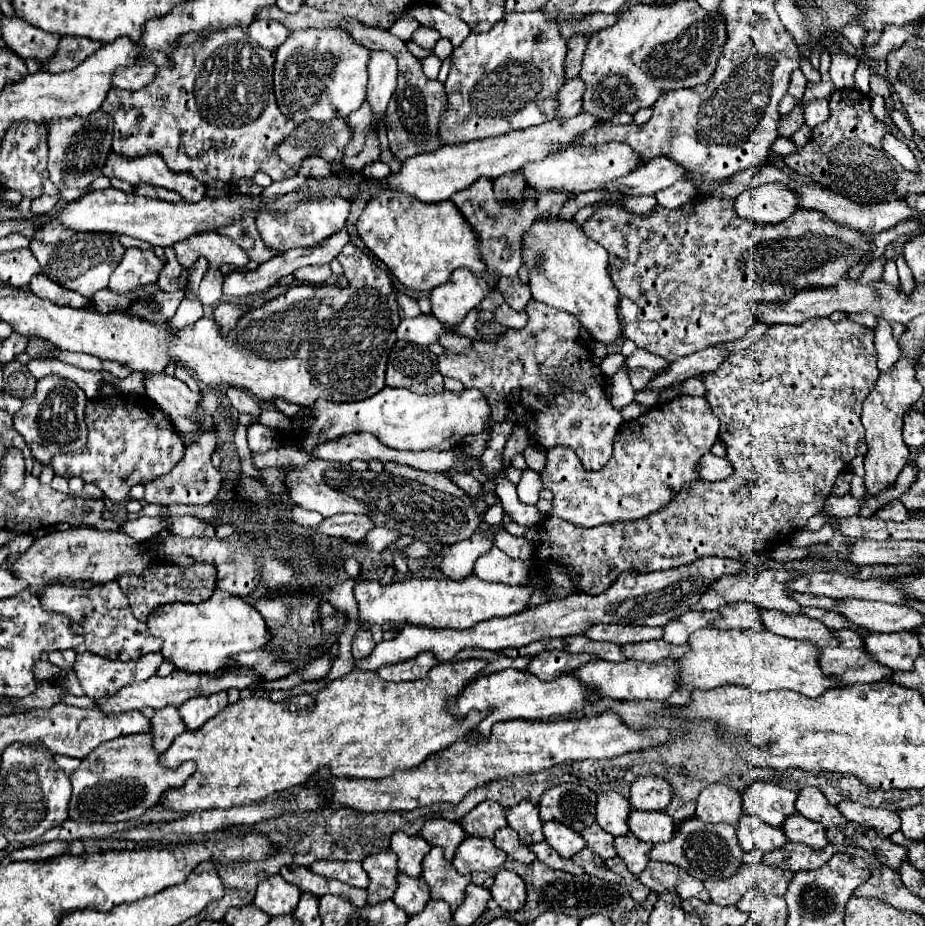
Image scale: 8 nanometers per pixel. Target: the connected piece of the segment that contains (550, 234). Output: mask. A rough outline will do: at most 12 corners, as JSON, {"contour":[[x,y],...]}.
{"contour":[[571,221],[523,237],[541,273],[531,297],[573,313],[595,341],[617,343],[619,293],[607,251]]}

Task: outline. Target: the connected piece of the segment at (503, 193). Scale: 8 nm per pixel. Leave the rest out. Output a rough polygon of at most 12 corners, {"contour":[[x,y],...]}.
{"contour":[[519,172],[493,181],[499,201],[523,199],[525,185]]}

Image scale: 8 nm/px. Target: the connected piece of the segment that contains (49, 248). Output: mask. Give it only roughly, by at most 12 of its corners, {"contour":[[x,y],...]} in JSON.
{"contour":[[111,233],[31,241],[41,273],[93,297],[123,259]]}

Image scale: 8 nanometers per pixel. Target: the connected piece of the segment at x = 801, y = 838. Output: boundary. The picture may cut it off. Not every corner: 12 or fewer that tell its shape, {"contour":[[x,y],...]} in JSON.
{"contour":[[799,815],[785,819],[789,841],[823,849],[825,827]]}

